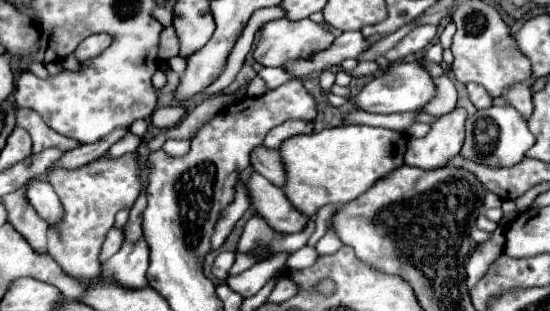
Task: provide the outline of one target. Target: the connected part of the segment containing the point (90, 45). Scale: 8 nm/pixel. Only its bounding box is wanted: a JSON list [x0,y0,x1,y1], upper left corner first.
[76,33,112,62]

